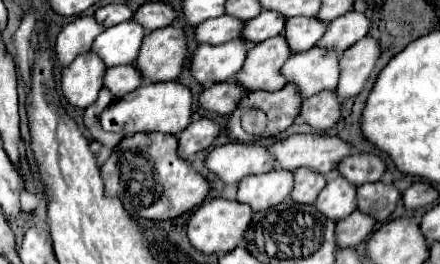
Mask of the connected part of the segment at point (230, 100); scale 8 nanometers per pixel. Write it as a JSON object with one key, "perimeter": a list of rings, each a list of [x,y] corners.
{"perimeter":[[[223,81],[223,83],[213,83],[207,87],[201,97],[199,105],[203,109],[209,109],[219,115],[229,115],[237,109],[241,97],[247,93],[245,85],[239,85],[239,81]]]}

